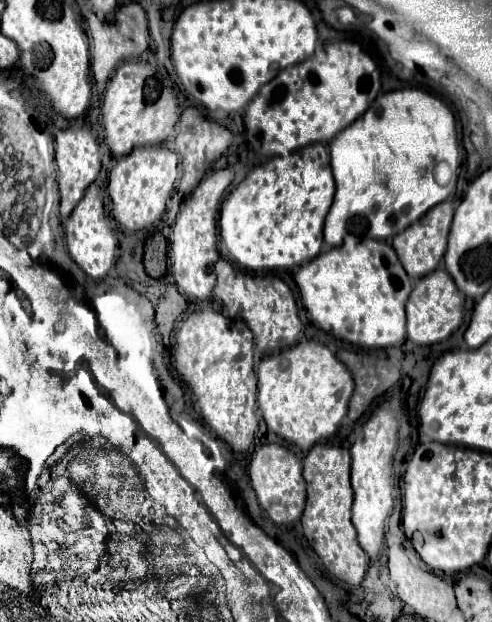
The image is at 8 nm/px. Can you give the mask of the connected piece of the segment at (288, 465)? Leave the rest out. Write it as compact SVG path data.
M262 445L254 451L250 463L250 483L256 491L258 503L276 525L288 525L300 519L306 501L306 481L302 477L302 463L280 445Z

